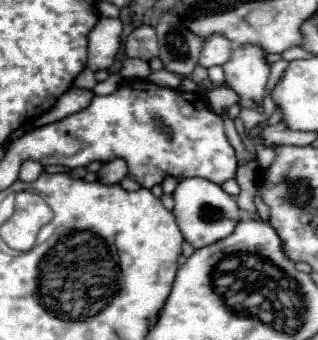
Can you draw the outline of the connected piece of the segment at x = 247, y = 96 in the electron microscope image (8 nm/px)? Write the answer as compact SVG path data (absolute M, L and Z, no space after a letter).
M257 44L235 46L229 62L223 64L223 70L225 70L225 82L241 96L241 102L239 102L241 106L261 104L265 86L267 86L267 78L269 78L269 70L271 70L271 64L267 62L267 52L261 46L257 46Z

